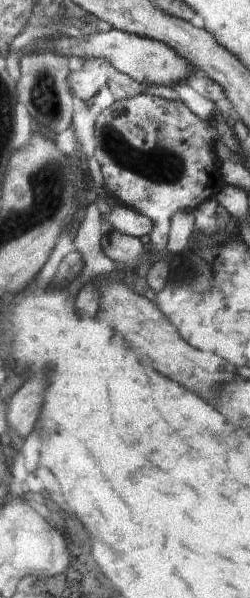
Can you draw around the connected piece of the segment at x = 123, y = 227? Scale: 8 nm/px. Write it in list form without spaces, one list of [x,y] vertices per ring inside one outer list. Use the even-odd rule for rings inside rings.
[[[122,203],[109,208],[111,211],[105,214],[107,223],[105,233],[115,230],[141,239],[143,236],[147,236],[154,227],[152,220],[148,216],[139,214]],[[108,226],[111,226],[111,230],[107,229]]]

